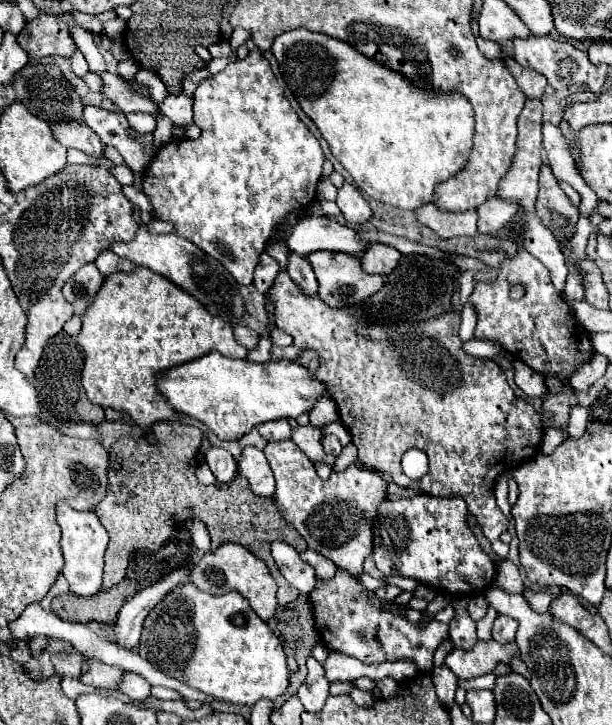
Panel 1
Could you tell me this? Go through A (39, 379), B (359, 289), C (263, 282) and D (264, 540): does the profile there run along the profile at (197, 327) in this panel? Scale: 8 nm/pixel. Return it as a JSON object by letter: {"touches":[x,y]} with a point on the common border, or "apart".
{"A":{"touches":[80,376]},"B":"apart","C":"apart","D":{"touches":[162,421]}}

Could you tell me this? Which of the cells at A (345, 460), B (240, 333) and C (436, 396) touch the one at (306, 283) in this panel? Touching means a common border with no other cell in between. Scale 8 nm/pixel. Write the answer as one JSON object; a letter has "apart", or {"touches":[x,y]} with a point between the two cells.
{"A":"apart","B":"apart","C":{"touches":[299,287]}}

